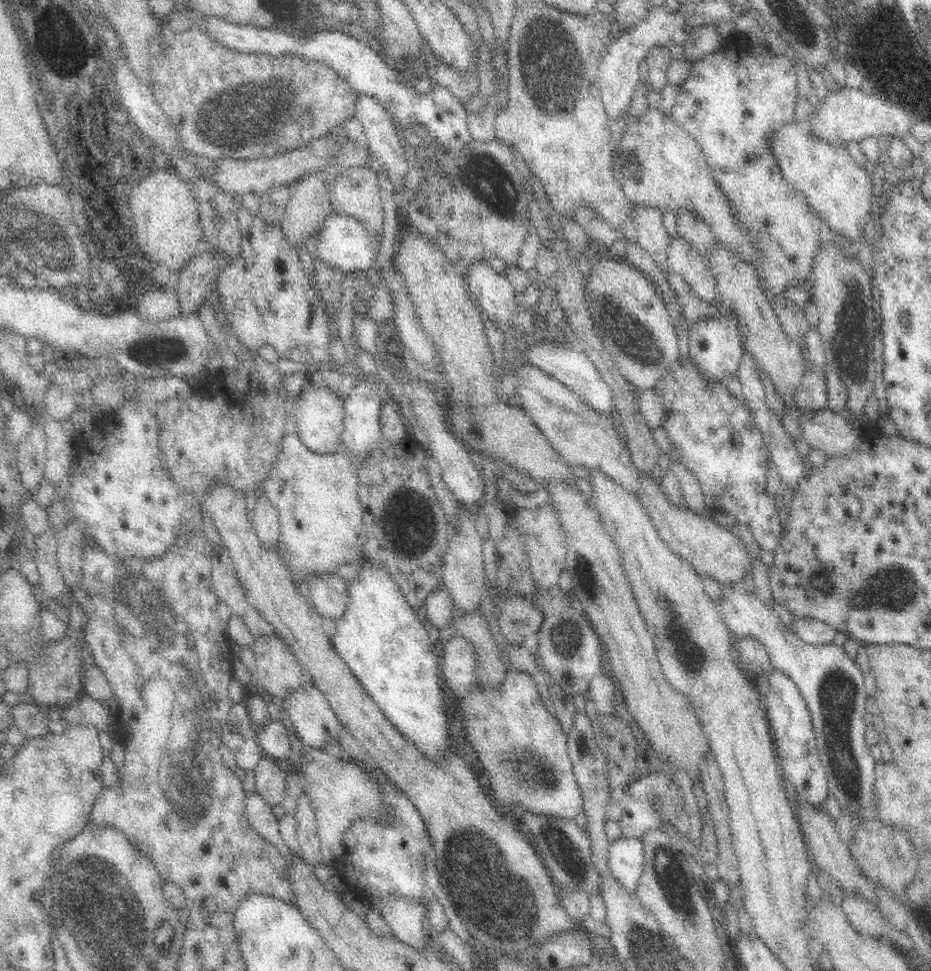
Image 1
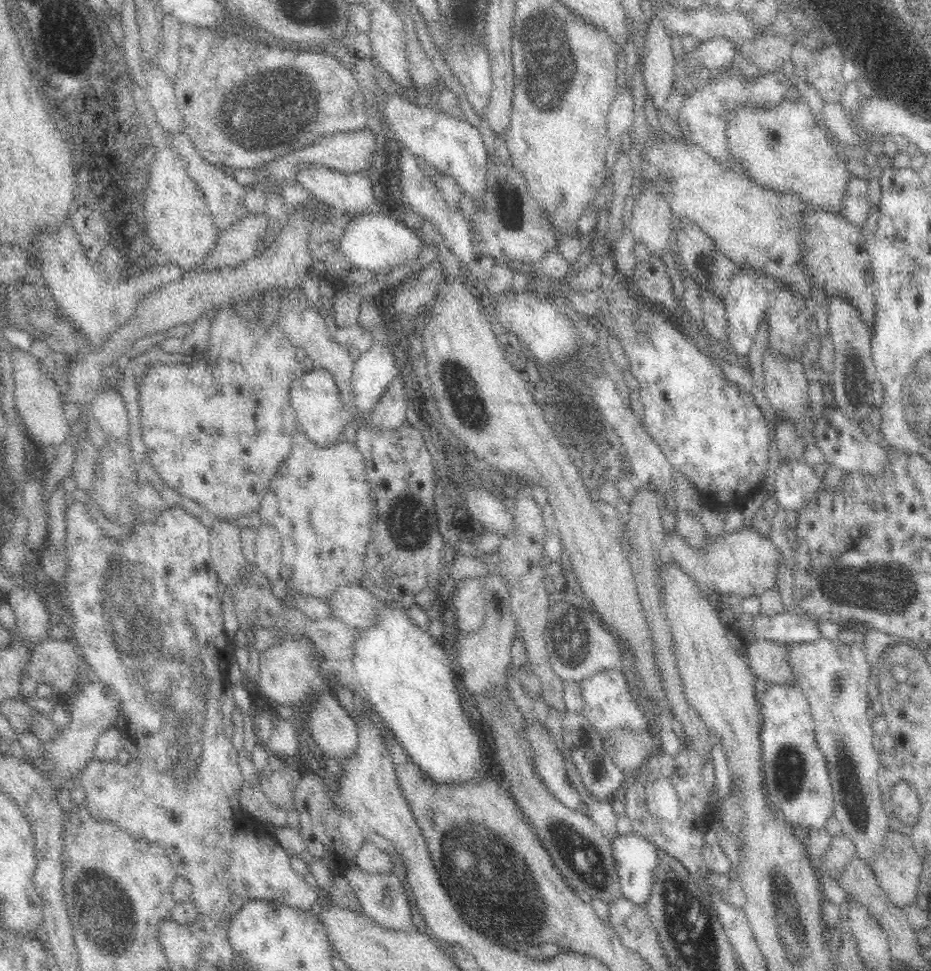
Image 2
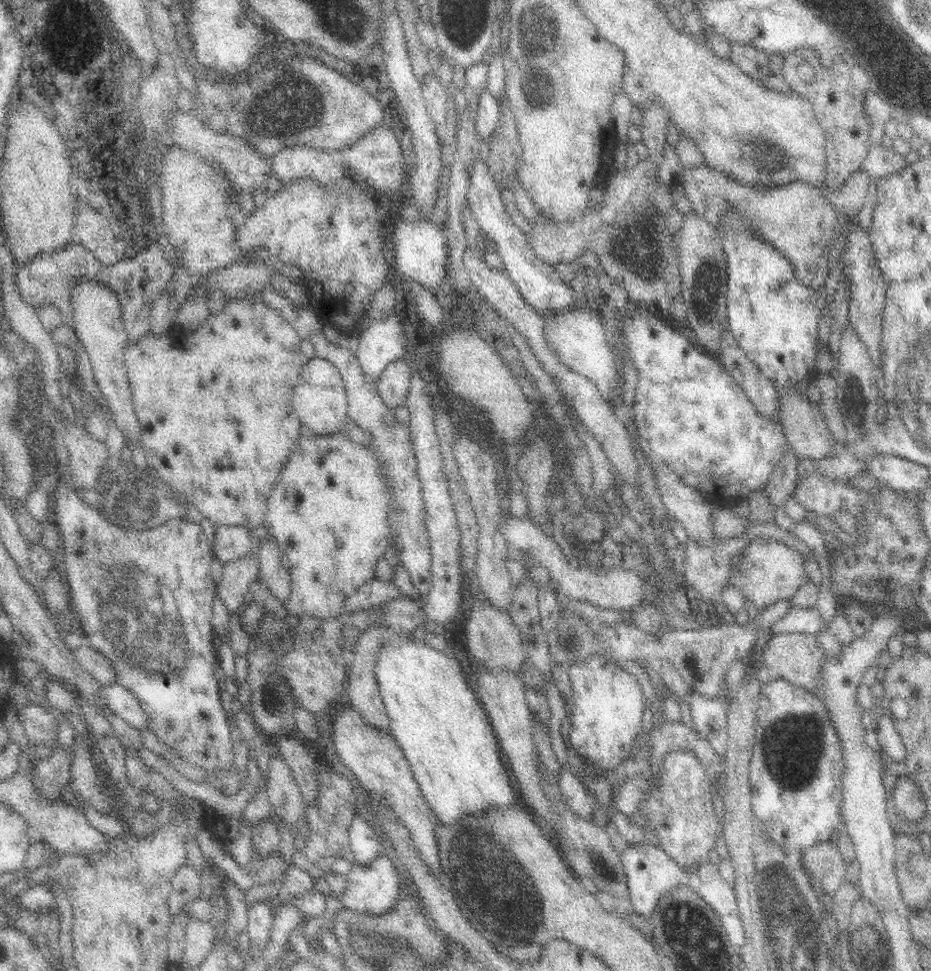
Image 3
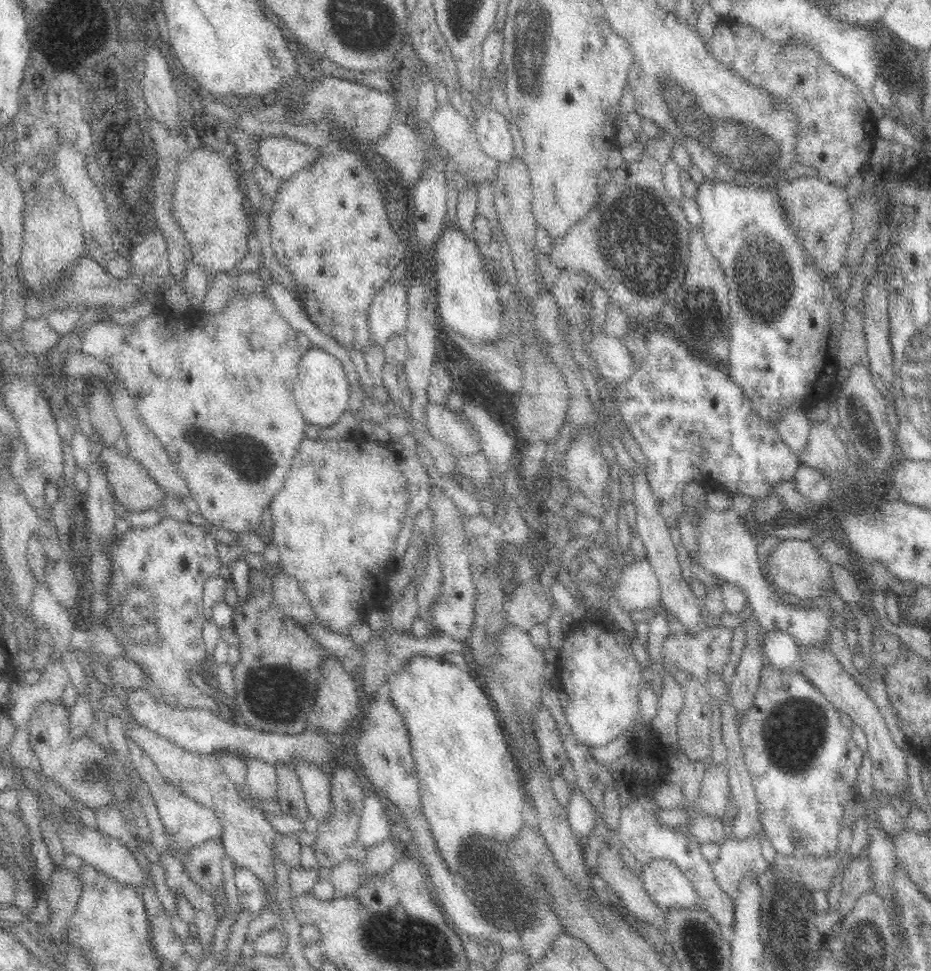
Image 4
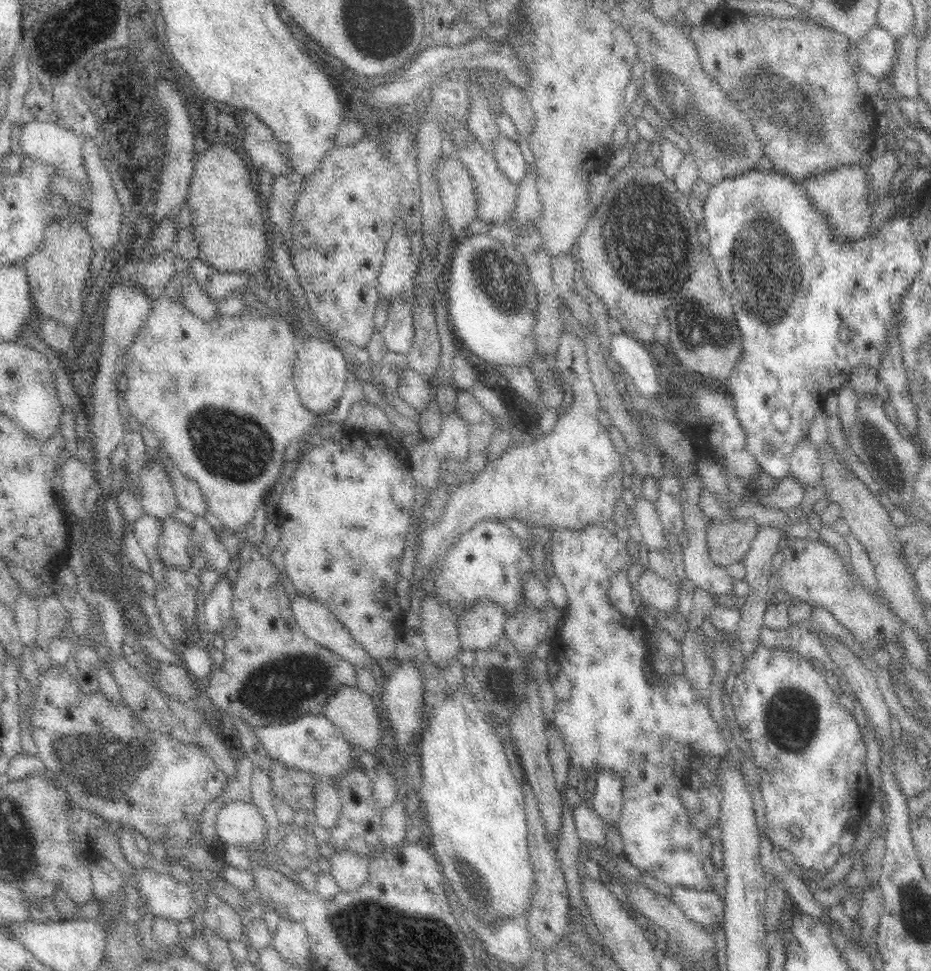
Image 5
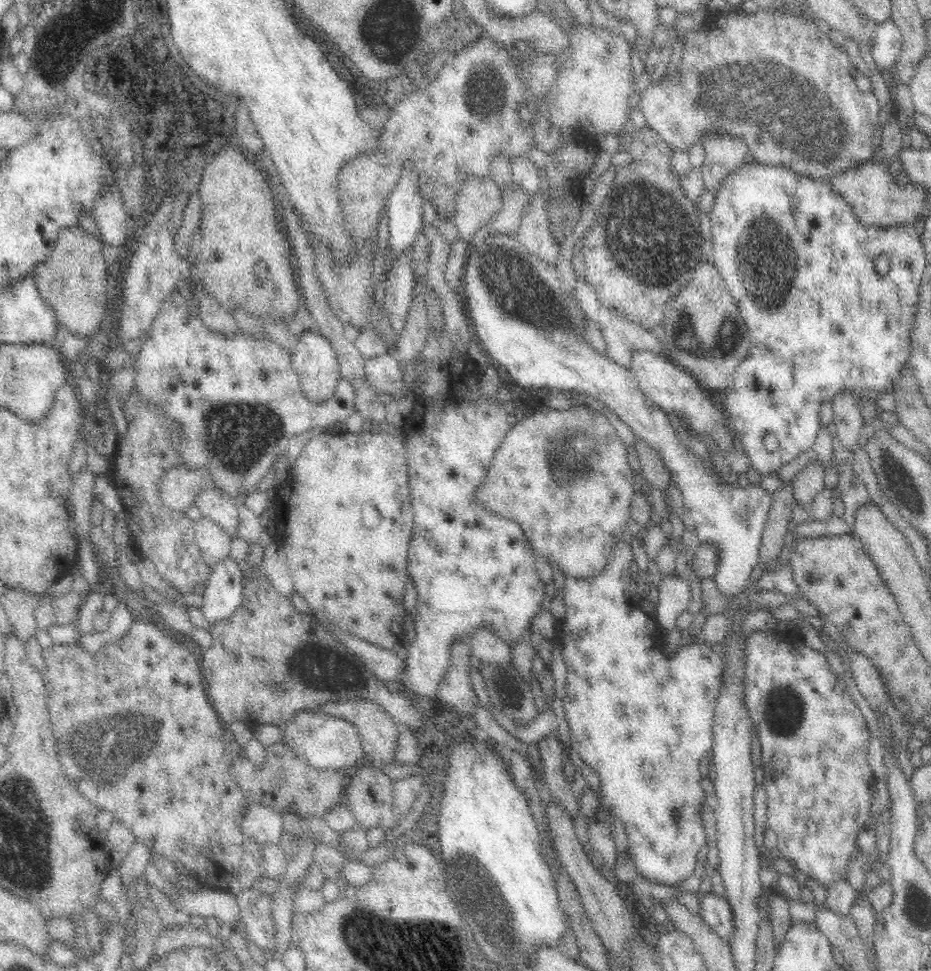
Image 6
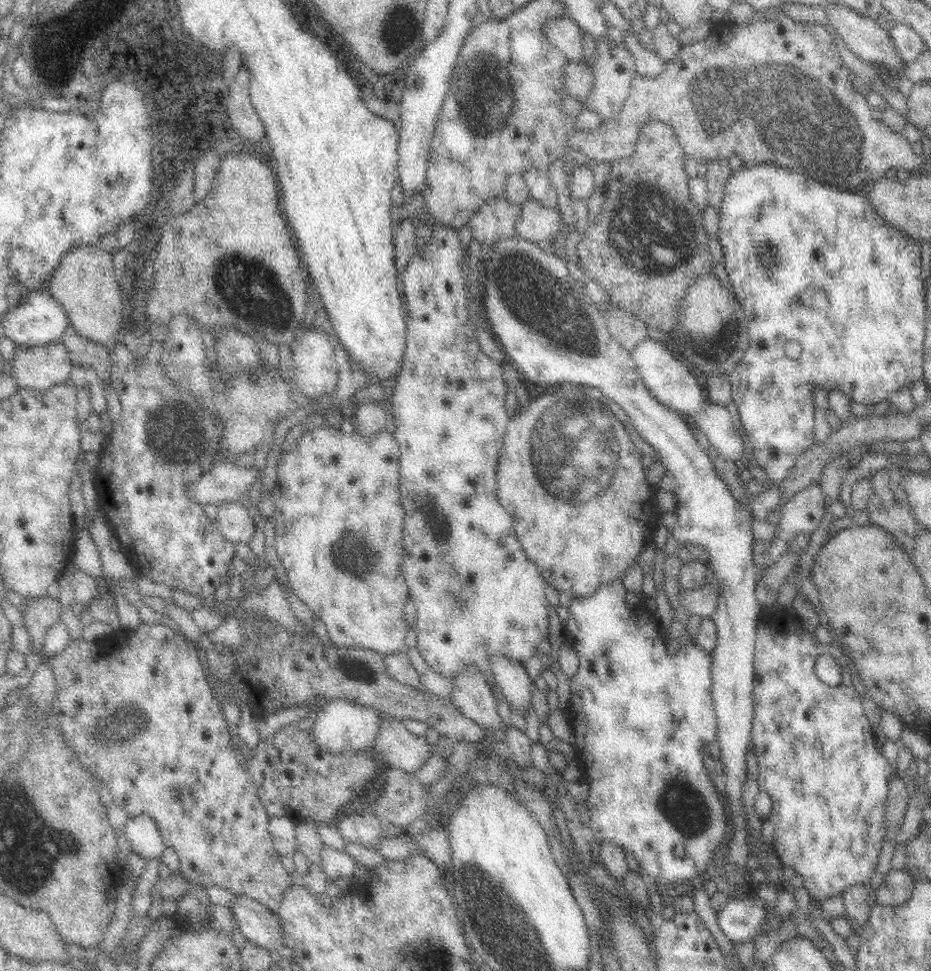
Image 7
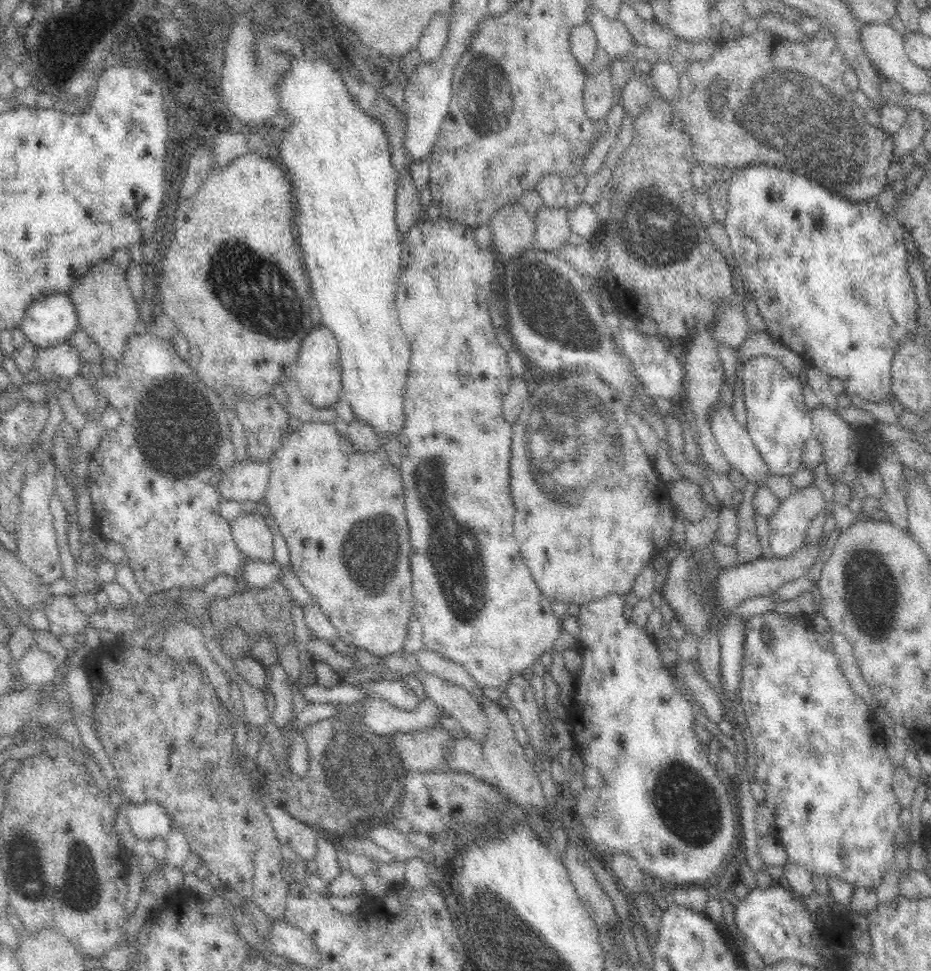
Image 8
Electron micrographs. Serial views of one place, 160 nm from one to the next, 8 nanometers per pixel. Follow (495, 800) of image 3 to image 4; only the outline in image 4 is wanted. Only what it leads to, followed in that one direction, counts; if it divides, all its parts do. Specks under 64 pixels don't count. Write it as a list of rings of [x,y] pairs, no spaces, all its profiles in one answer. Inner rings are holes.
[[[412,655],[410,658],[406,658],[398,668],[393,669],[390,667],[390,672],[387,676],[387,685],[392,707],[398,709],[398,713],[400,713],[400,717],[402,717],[402,722],[404,723],[404,728],[408,731],[410,752],[415,760],[416,776],[419,779],[421,805],[432,830],[432,837],[434,837],[440,855],[446,860],[446,864],[452,870],[458,872],[460,870],[458,856],[462,854],[462,844],[468,842],[468,838],[478,835],[496,841],[507,842],[515,838],[522,827],[522,811],[526,804],[526,790],[520,770],[518,769],[518,764],[511,753],[503,723],[496,713],[492,700],[488,698],[486,691],[478,687],[476,679],[468,673],[467,668],[460,664],[448,662],[443,656]]]

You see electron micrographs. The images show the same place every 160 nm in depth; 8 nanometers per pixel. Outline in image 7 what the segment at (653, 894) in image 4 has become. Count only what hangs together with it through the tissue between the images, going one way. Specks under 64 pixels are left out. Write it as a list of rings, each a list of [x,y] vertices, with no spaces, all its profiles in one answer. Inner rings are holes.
[[[752,891],[750,897],[750,900],[732,898],[716,911],[717,923],[731,943],[752,940],[758,934],[758,926],[766,920],[767,908],[754,897]]]

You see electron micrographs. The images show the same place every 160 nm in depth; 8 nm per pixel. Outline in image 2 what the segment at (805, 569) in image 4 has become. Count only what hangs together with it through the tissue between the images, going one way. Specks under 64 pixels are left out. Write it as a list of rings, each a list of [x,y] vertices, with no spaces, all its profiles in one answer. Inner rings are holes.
[[[673,527],[664,532],[662,542],[670,559],[689,574],[704,592],[711,592],[714,596],[719,592],[728,593],[743,599],[777,588],[776,564],[782,560],[782,555],[769,537],[753,528],[734,530],[726,535],[706,534],[704,544],[692,546]]]

